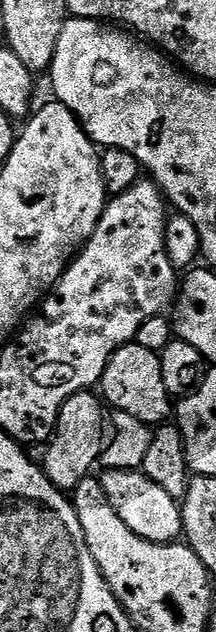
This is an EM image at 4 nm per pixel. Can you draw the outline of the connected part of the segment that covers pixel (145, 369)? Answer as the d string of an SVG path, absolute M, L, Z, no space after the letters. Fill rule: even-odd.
M135 342L123 345L107 362L105 372L101 376L99 392L110 409L131 414L131 418L139 418L139 422L144 424L161 426L168 421L165 420L168 416L170 419L171 397L167 386L163 386L161 357Z

